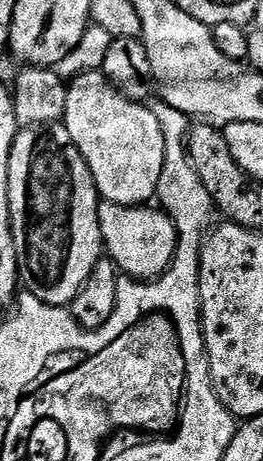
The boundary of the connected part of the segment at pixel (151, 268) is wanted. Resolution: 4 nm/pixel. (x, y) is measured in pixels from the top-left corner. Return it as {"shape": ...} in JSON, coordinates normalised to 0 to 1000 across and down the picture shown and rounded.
{"shape":[[[392,436],[376,443],[376,486],[403,551],[471,599],[570,610],[605,603],[650,577],[673,512],[658,479],[631,458],[574,445],[479,449]]]}

